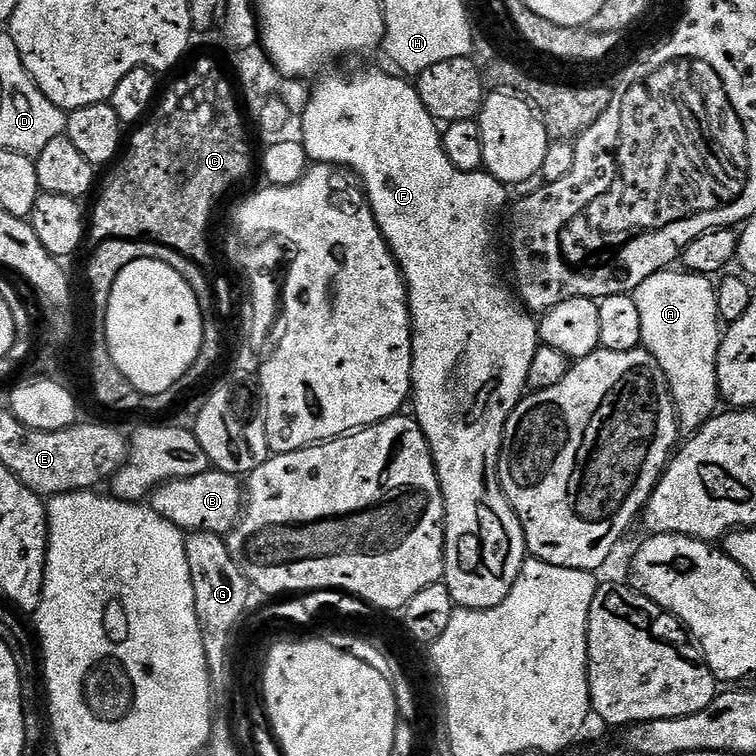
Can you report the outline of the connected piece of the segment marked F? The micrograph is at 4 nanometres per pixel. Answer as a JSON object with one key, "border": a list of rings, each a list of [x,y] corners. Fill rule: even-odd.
{"border":[[[372,72],[369,76],[324,76],[316,84],[316,93],[308,100],[304,108],[304,136],[302,143],[309,161],[316,164],[335,164],[355,172],[360,178],[368,205],[376,215],[378,226],[384,235],[384,241],[396,259],[404,283],[408,289],[408,311],[412,313],[412,390],[411,407],[416,407],[414,419],[420,424],[424,437],[428,439],[428,449],[432,451],[432,461],[436,467],[436,477],[440,480],[440,489],[444,495],[444,575],[443,583],[450,590],[453,605],[462,608],[493,608],[498,606],[510,594],[518,574],[524,568],[524,561],[529,555],[524,537],[524,527],[517,518],[516,511],[510,506],[506,494],[500,485],[500,451],[504,441],[506,422],[516,405],[524,399],[528,388],[530,362],[538,347],[538,324],[533,313],[524,307],[517,293],[504,285],[500,277],[500,268],[496,265],[496,256],[492,253],[492,239],[496,236],[496,215],[507,209],[509,189],[500,180],[496,180],[488,171],[460,172],[446,158],[442,128],[436,119],[422,106],[418,98],[415,83],[408,84],[403,75],[391,76],[388,72]]]}

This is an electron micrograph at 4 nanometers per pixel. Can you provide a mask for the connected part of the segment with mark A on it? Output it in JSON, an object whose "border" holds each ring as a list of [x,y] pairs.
{"border":[[[665,270],[646,278],[646,282],[636,288],[634,299],[638,318],[642,318],[641,345],[662,366],[676,403],[676,417],[680,419],[681,429],[691,434],[717,415],[716,404],[721,403],[716,359],[722,339],[722,321],[716,305],[716,284],[707,276],[693,276],[683,270]]]}

